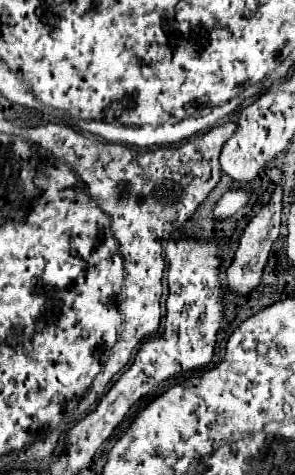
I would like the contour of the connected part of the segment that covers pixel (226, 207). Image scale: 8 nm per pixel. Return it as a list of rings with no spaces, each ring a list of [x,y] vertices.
[[[229,189],[219,201],[217,201],[217,207],[215,207],[215,219],[223,221],[231,215],[235,215],[239,209],[243,209],[249,201],[249,193],[245,189]]]

